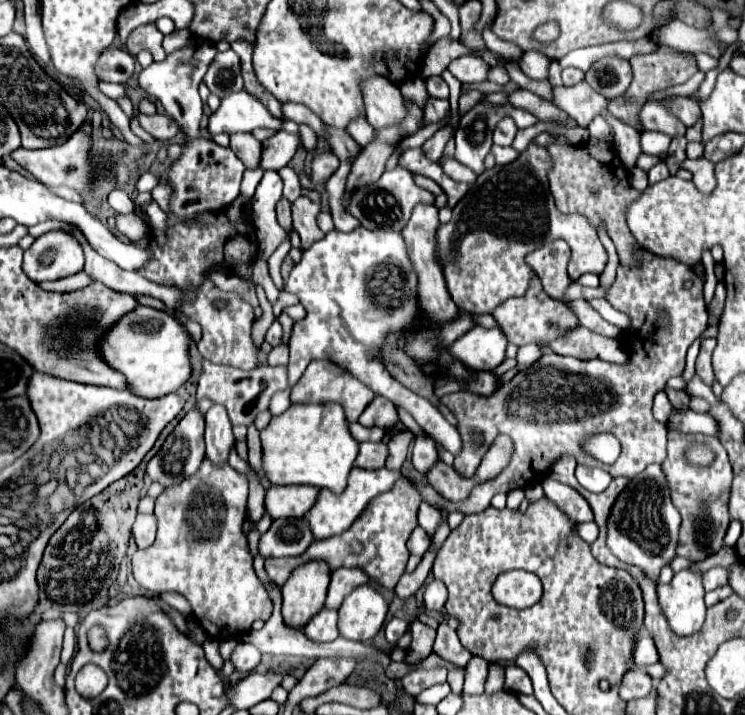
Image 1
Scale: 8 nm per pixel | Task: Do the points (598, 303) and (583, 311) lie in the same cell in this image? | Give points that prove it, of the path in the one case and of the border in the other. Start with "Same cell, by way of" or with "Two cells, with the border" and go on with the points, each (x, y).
Two cells, with the border (588, 301), (588, 303), (597, 312), (599, 312), (599, 314), (607, 322), (613, 324)

